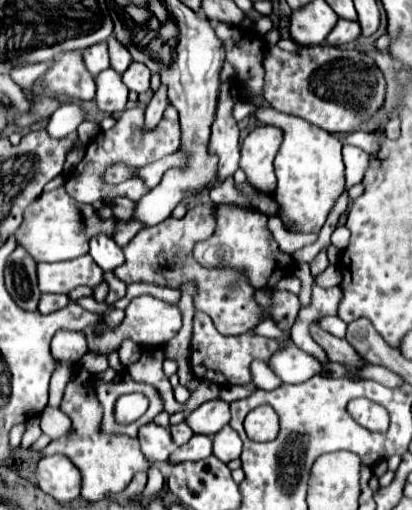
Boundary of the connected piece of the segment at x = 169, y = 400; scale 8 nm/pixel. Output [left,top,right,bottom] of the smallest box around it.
[128,351,182,415]

